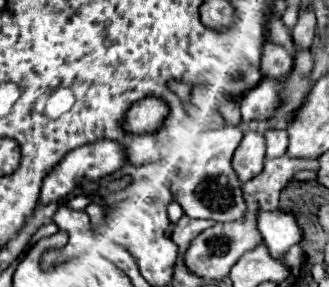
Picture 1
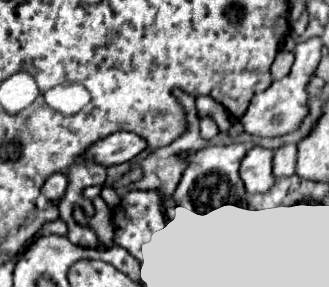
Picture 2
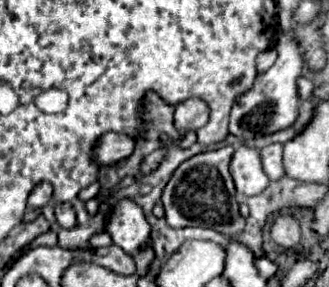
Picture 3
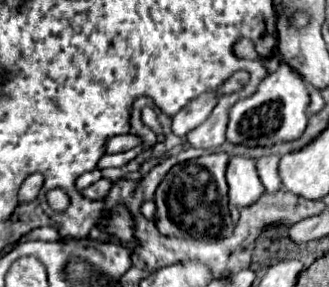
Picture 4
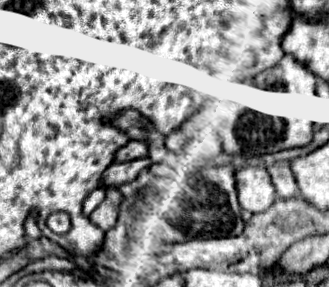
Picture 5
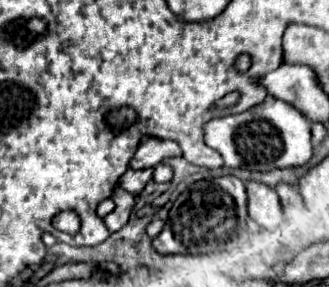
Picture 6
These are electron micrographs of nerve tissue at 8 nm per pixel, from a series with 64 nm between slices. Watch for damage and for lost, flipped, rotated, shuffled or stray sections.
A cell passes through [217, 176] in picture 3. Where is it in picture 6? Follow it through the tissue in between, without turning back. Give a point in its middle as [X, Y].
[207, 213]

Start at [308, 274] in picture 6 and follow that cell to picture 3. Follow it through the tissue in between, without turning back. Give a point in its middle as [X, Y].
[328, 214]

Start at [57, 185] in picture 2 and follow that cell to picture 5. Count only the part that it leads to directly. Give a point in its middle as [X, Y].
[32, 230]

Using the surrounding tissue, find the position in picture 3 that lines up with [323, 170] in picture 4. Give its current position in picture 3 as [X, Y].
[328, 159]

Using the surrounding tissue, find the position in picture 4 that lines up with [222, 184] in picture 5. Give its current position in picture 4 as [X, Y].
[218, 175]

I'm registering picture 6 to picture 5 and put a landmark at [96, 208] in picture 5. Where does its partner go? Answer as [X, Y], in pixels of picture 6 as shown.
[105, 212]

